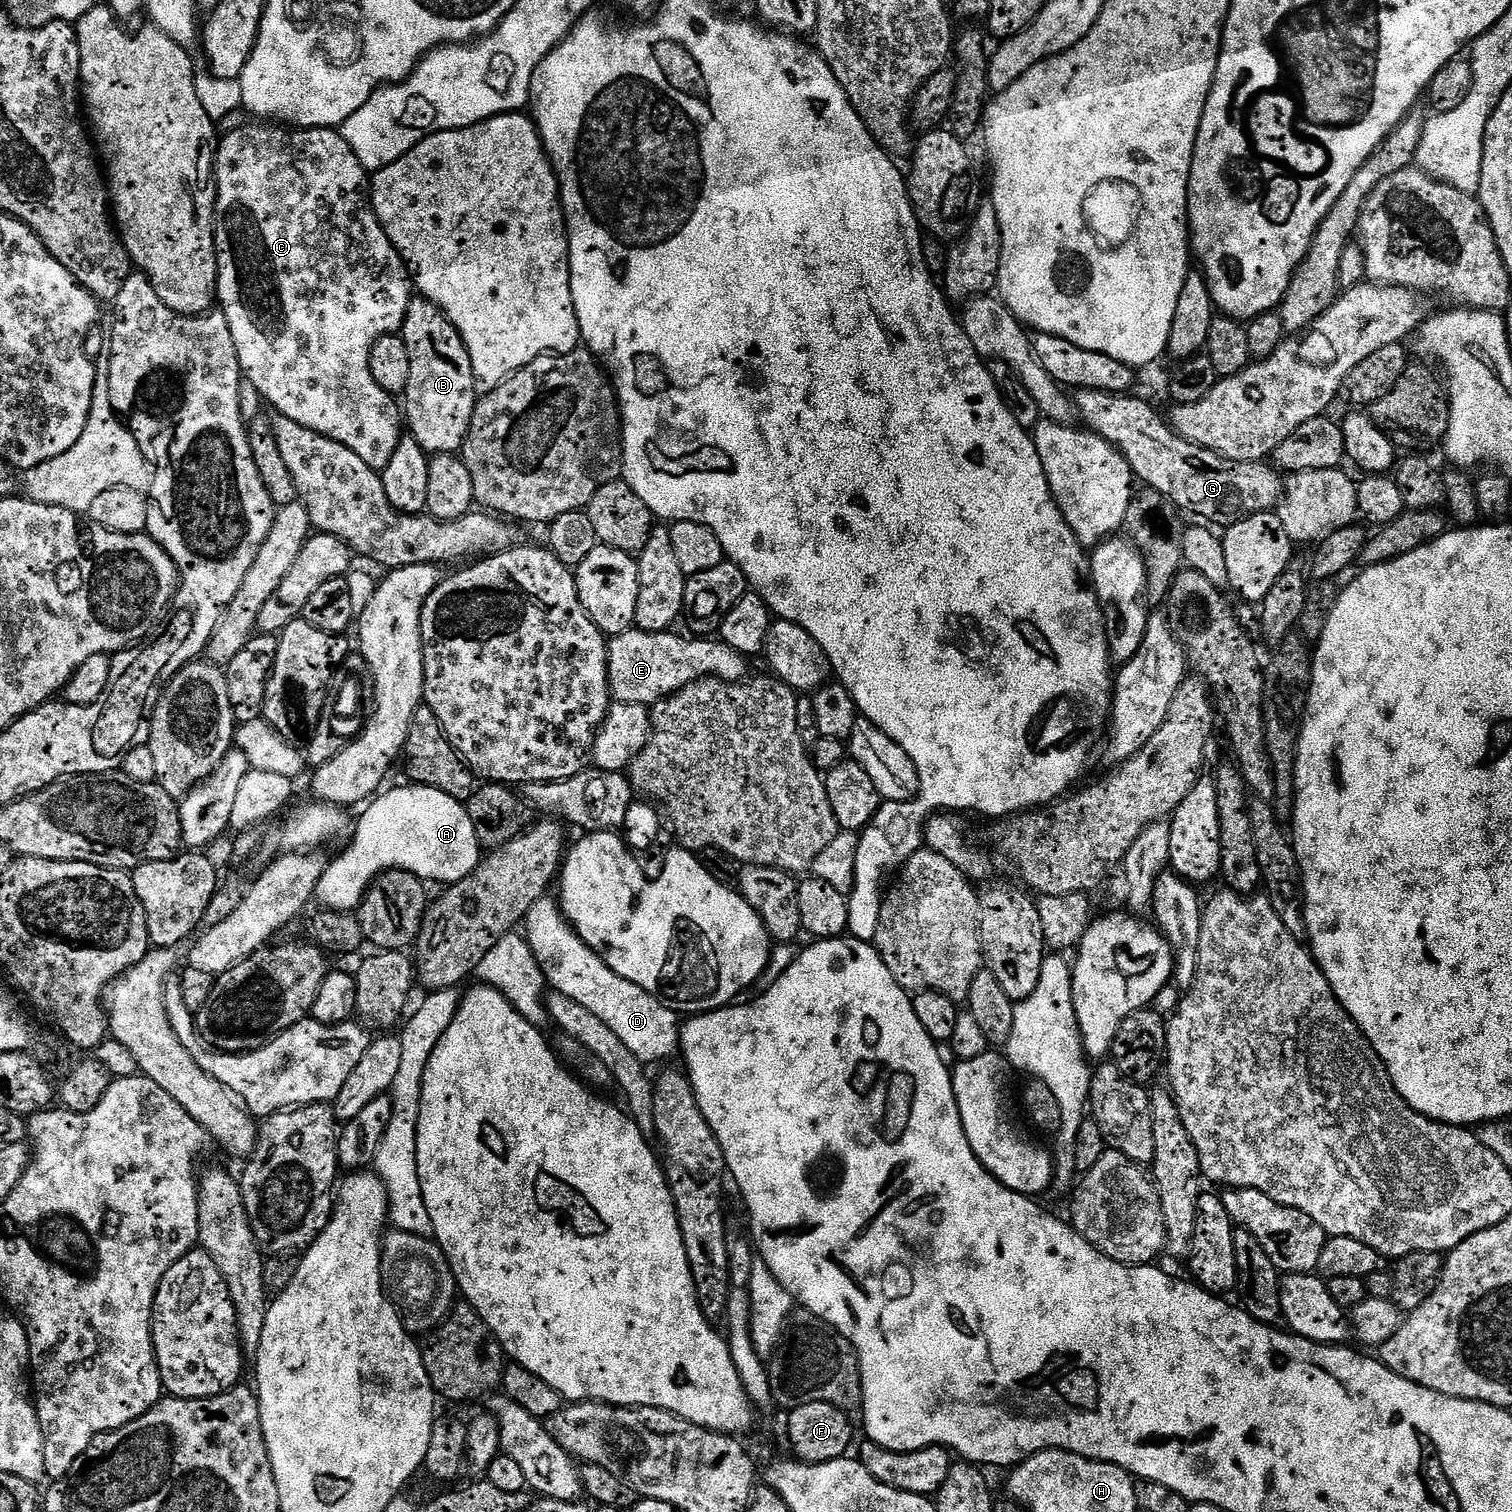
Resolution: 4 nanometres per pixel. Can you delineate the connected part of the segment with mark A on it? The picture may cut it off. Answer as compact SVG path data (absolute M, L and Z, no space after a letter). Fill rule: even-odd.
M407 787L392 788L385 796L377 795L363 809L365 812L361 814L360 821L357 824L355 821L354 831L351 833L352 845L328 869L325 867L321 871L320 880L316 883L315 899L321 900L324 903L321 905L327 911L351 913L359 909L364 893L368 891L373 881L389 870L411 872L425 882L437 880L440 886L447 886L457 884L459 880L466 878L480 863L482 849L476 836L475 824L470 820L465 805L437 788Z

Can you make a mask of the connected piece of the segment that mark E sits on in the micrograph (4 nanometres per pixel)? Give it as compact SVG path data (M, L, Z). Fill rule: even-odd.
M629 630L620 636L611 637L608 644L608 686L613 701L621 704L642 704L651 706L657 700L665 699L685 688L687 684L693 684L695 680L715 678L729 682L740 682L745 679L748 672L749 661L741 652L736 652L729 644L716 638L687 638L672 636L667 632L642 632Z

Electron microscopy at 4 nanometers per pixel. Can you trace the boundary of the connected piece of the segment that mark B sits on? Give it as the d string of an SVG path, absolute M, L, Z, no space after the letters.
M412 298L408 301L408 313L404 315L402 335L406 350L410 354L410 382L402 393L402 412L406 417L406 428L410 435L428 454L456 454L464 447L468 427L476 409L478 385L472 372L470 354L458 330L448 321L439 304L431 300Z

